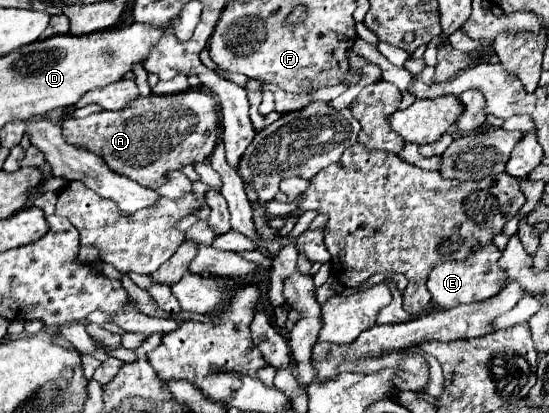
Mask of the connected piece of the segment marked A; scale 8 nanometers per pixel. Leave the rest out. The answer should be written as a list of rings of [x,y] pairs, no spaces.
[[[181,92],[169,96],[139,96],[135,98],[125,110],[119,112],[99,112],[87,118],[69,118],[63,122],[63,136],[69,144],[85,146],[97,156],[101,156],[107,166],[127,178],[133,178],[145,188],[157,188],[169,172],[181,170],[187,164],[205,162],[209,154],[215,150],[215,134],[217,134],[217,120],[215,120],[215,100],[211,94],[205,92]]]

